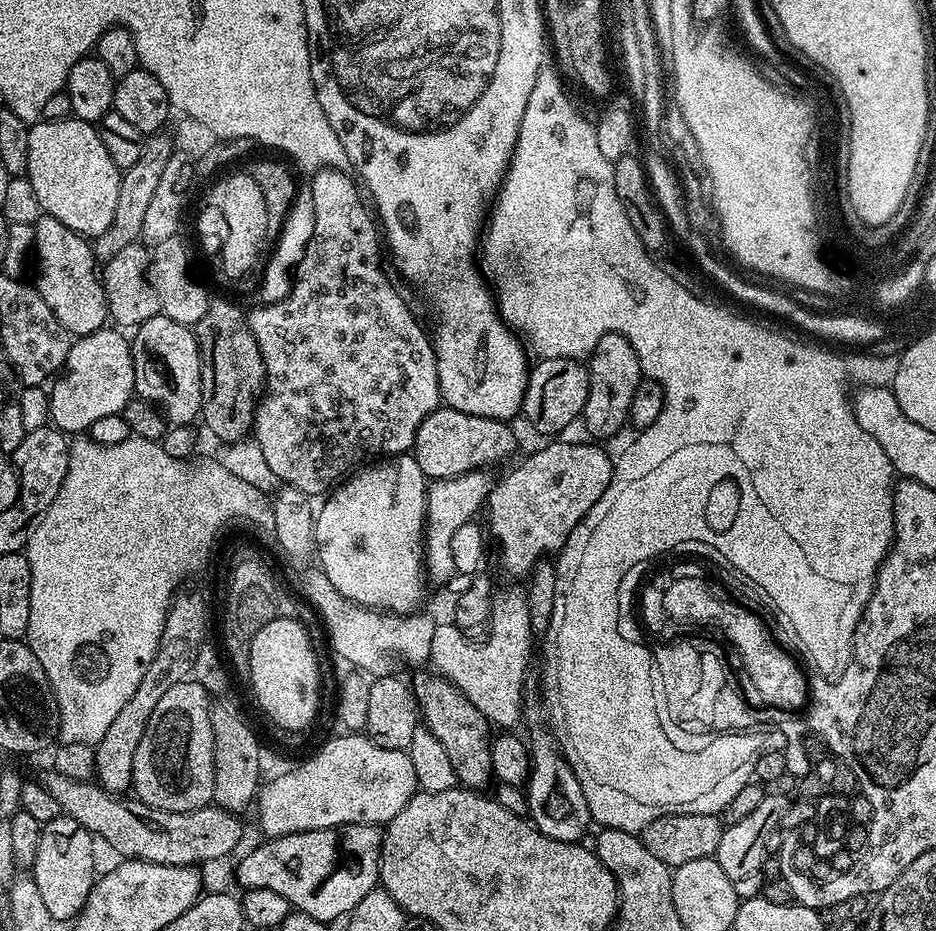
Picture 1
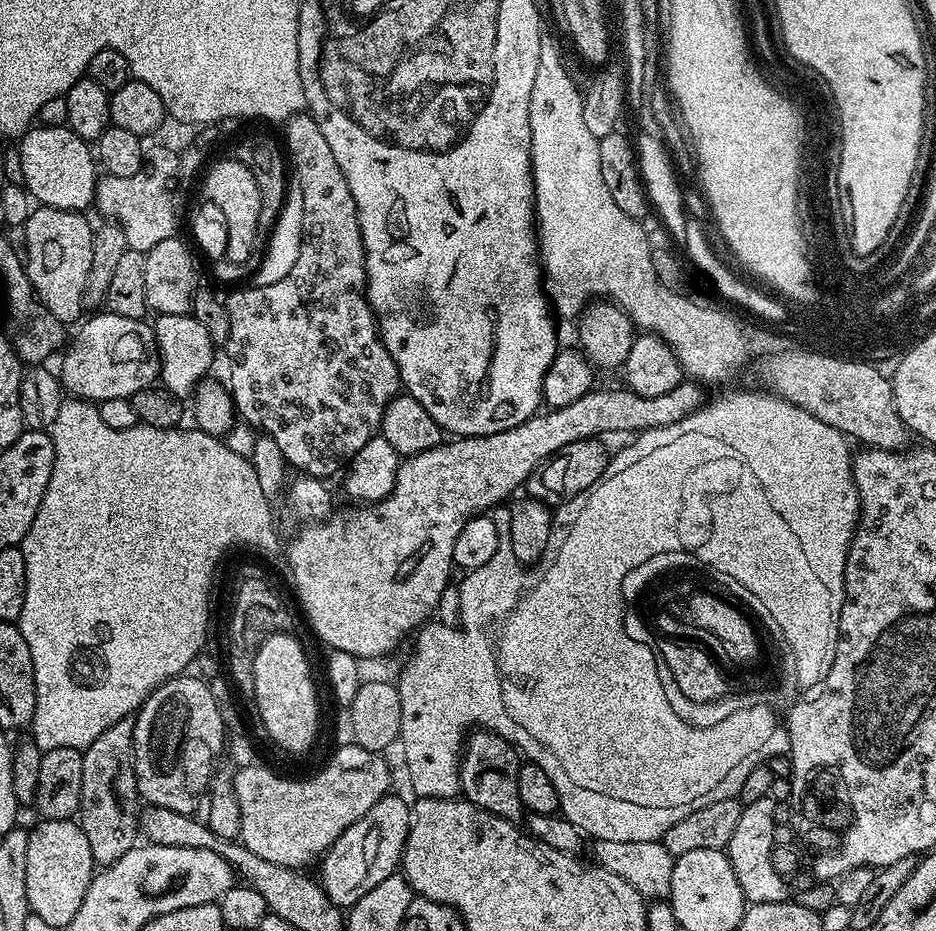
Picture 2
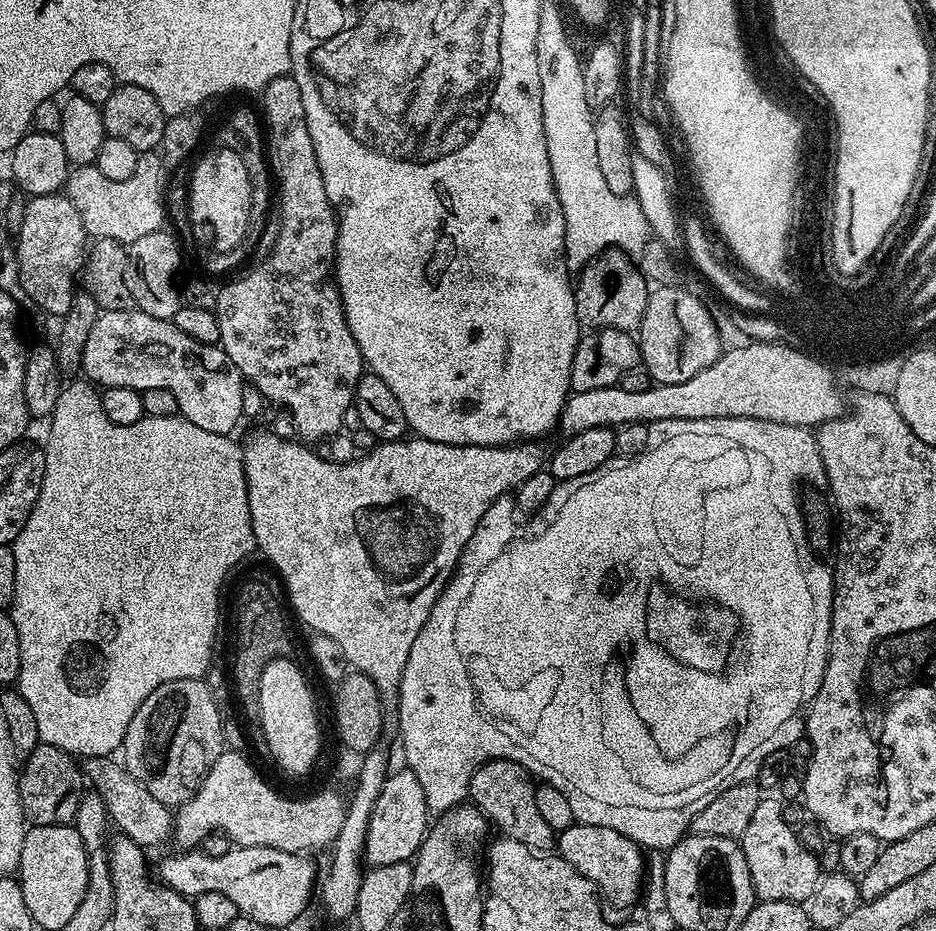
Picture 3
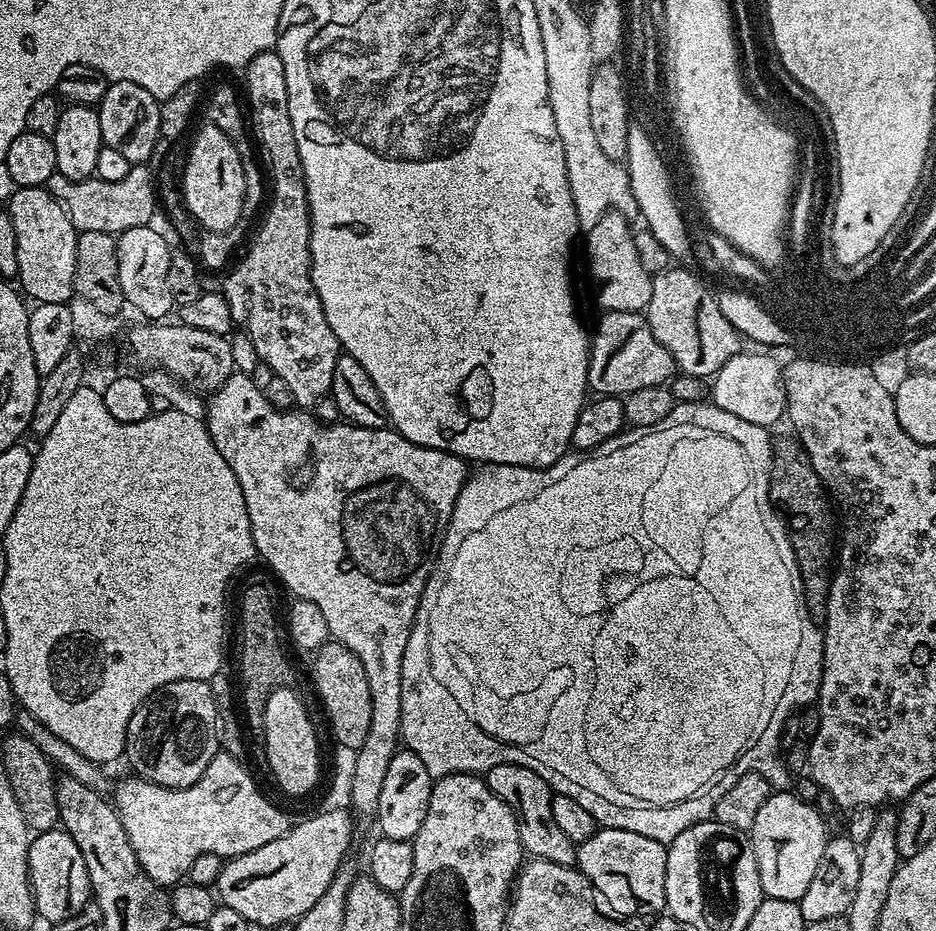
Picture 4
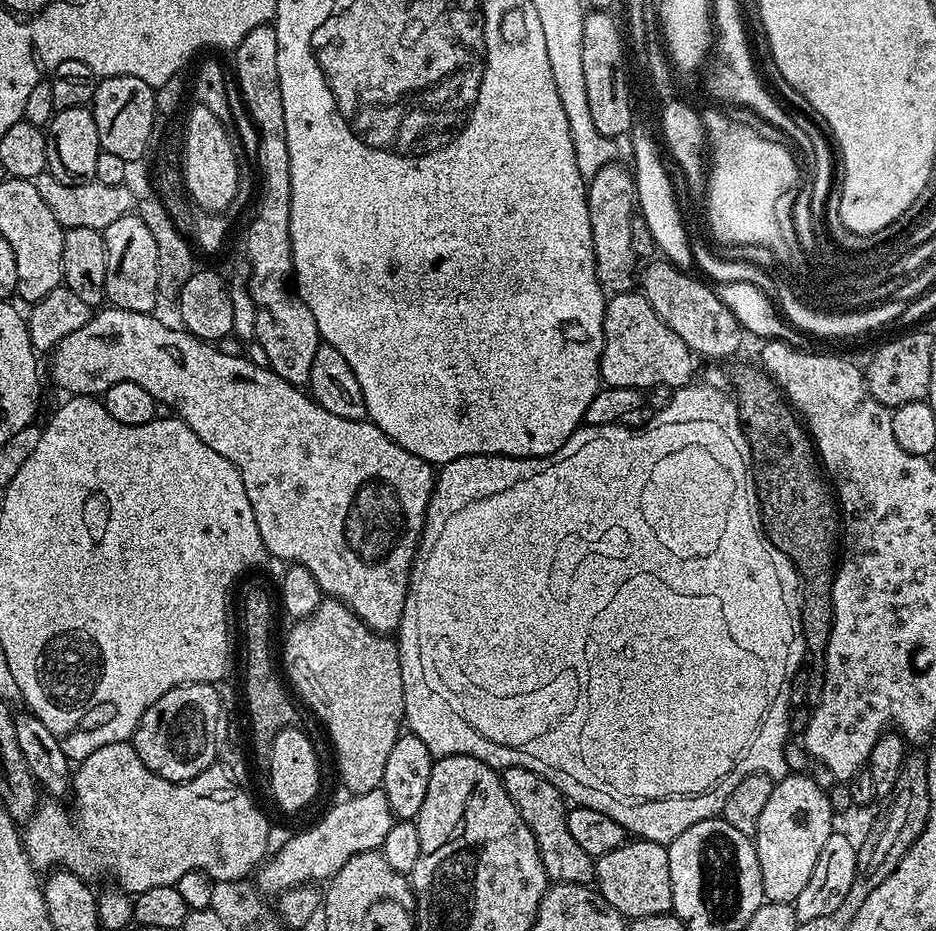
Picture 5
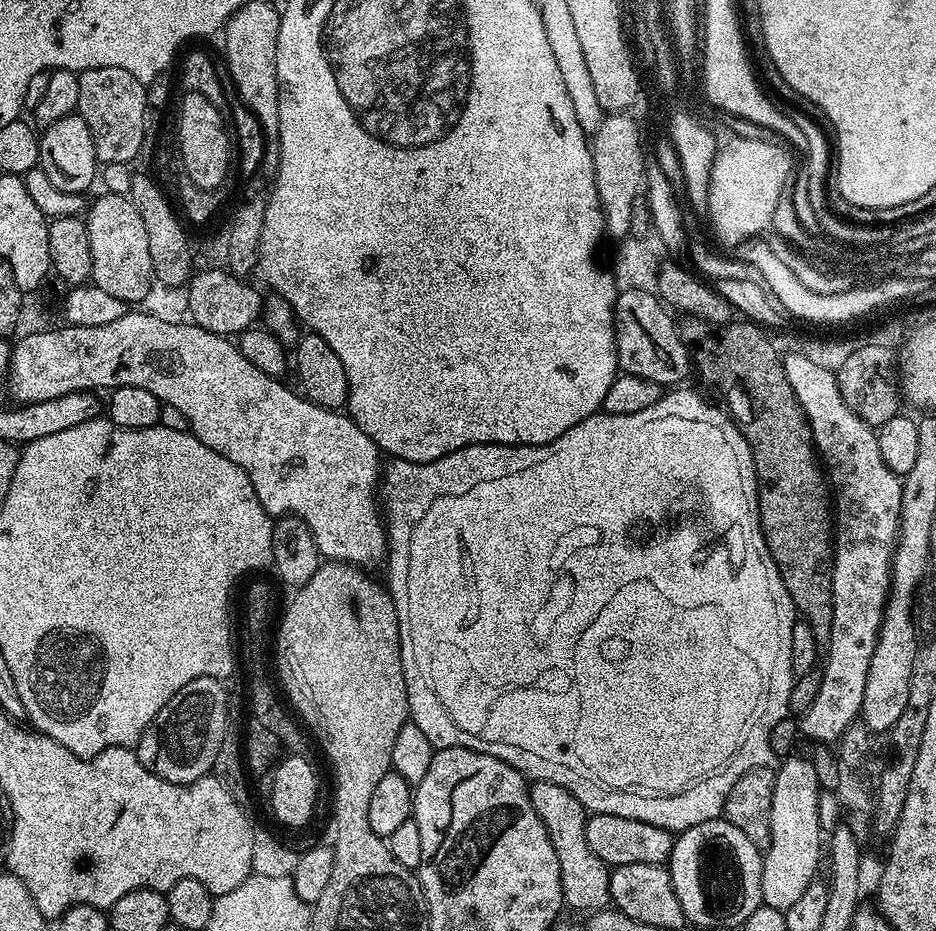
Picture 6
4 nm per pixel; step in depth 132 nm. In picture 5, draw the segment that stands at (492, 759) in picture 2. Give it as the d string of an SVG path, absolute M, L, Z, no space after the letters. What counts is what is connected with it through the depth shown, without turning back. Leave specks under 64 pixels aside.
M525 768L503 769L502 779L506 786L506 794L518 806L526 826L534 834L534 842L538 842L538 854L542 858L542 866L546 866L549 881L562 884L587 884L594 880L594 857L586 854L578 842L574 842L568 829L568 809L566 798L546 778L534 774L534 770Z

